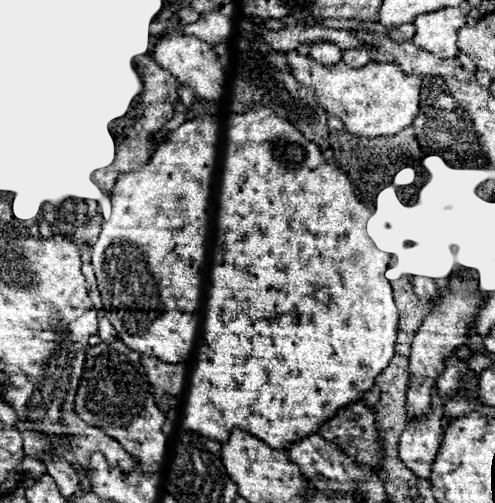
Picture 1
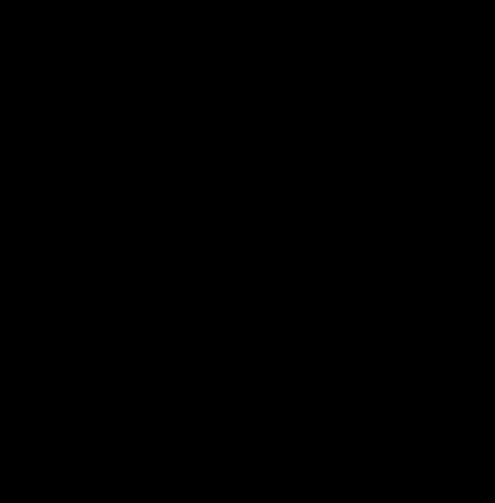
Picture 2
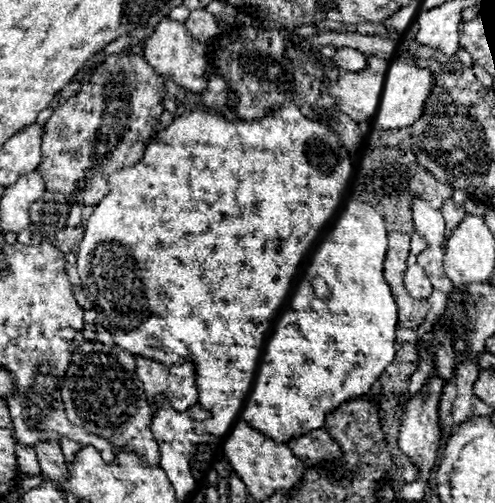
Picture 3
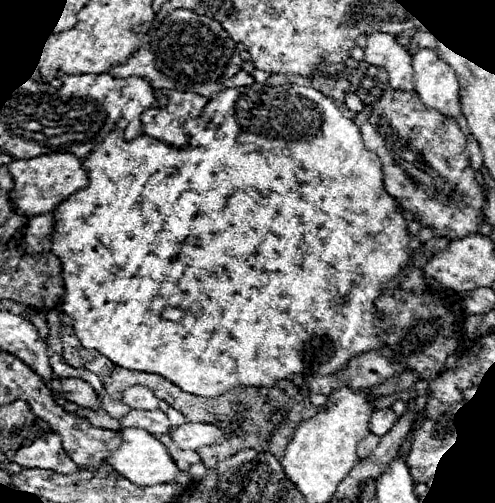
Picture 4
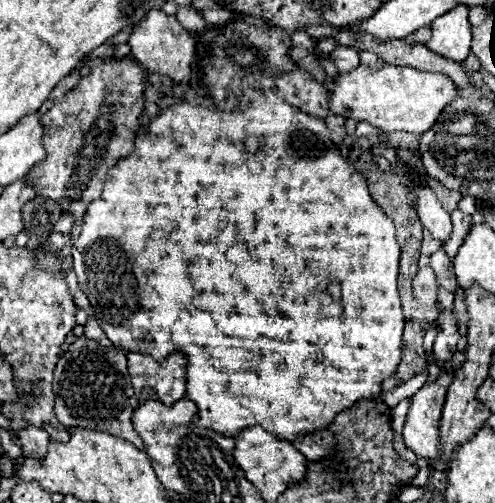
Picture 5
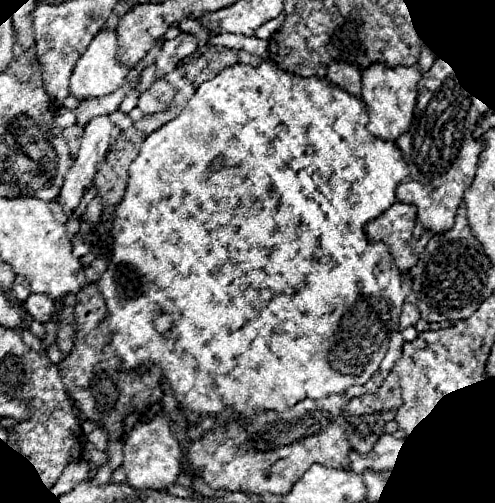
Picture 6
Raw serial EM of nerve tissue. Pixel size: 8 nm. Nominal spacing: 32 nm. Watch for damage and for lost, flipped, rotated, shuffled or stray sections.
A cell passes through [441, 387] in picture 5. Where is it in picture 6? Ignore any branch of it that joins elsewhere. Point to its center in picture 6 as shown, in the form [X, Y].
[246, 16]

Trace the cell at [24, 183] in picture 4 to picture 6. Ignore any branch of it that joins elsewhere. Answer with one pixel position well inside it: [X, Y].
[389, 94]

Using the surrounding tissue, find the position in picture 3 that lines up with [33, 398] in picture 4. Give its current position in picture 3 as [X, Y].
[467, 381]

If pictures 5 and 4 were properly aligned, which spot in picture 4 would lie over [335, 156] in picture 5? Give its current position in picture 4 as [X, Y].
[296, 371]

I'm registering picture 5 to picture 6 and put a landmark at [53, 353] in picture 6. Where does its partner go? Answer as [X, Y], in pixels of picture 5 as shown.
[302, 39]

